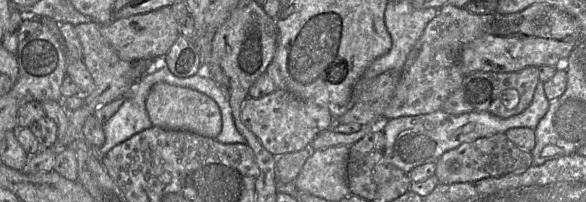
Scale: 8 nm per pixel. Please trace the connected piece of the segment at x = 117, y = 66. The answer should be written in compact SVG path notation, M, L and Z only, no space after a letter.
M96 22L79 23L75 25L82 46L82 60L92 76L94 89L89 95L84 96L84 102L80 108L69 112L69 125L63 142L60 144L56 142L56 144L51 147L56 153L60 149L63 149L64 146L73 148L73 142L77 138L83 137L82 128L87 117L94 114L97 108L127 95L135 82L132 81L132 62L121 60L118 57L116 51L102 37L100 26L101 24Z

